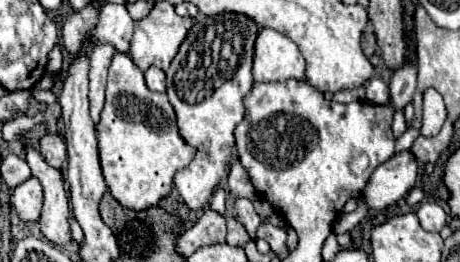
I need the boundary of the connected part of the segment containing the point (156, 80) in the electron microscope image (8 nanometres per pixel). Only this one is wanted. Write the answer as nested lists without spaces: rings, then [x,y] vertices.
[[[159,68],[145,70],[145,82],[147,82],[149,90],[165,92],[165,74],[163,74],[163,70],[159,70]]]

